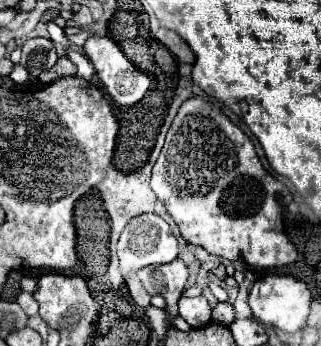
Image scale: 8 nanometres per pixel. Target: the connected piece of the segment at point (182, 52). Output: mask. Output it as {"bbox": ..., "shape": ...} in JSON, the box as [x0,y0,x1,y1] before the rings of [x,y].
{"bbox":[157,28,195,64],"shape":[[[159,28],[157,38],[177,56],[177,60],[183,60],[183,62],[189,62],[189,64],[195,60],[195,54],[193,54],[191,48],[187,46],[187,42],[181,40],[175,32],[171,32],[171,30],[167,30],[167,28]]]}

